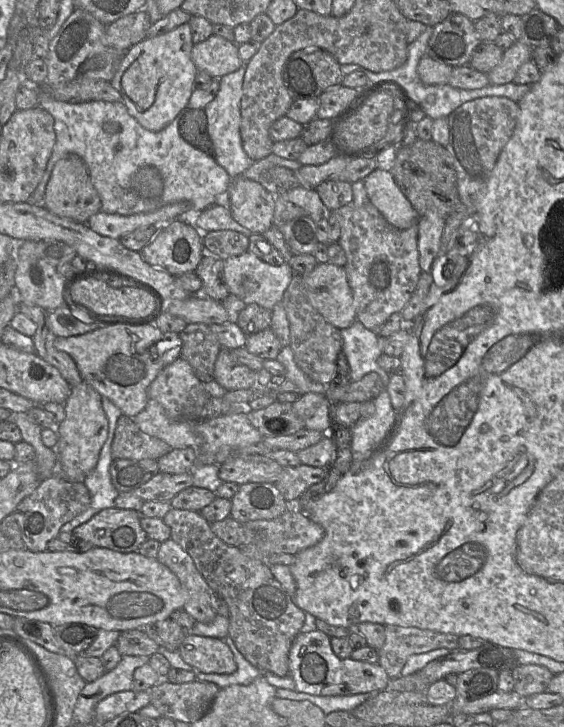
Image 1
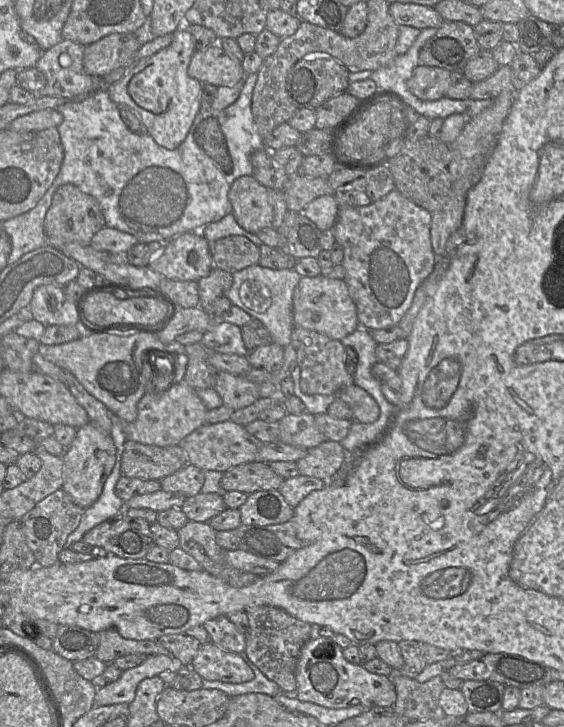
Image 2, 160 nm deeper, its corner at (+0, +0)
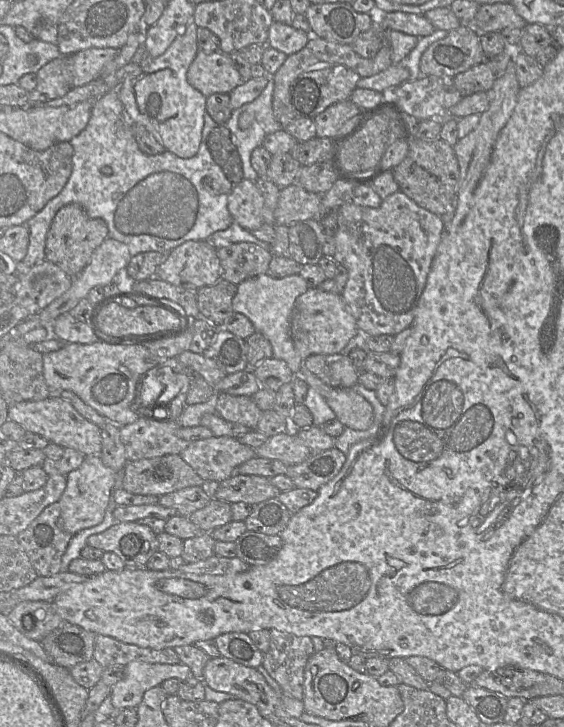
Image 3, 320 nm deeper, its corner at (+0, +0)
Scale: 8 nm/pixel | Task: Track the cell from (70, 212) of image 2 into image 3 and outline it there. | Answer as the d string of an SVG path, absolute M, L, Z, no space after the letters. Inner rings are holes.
M76 203L63 206L55 214L47 233L45 257L72 278L87 266L95 249L109 237L107 223L101 218L91 218Z

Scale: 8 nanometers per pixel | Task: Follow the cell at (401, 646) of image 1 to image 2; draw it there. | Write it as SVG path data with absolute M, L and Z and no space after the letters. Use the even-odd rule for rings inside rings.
M402 640L397 644L404 664L400 670L394 670L394 672L411 679L416 679L428 665L446 661L453 654L443 648L420 641Z

